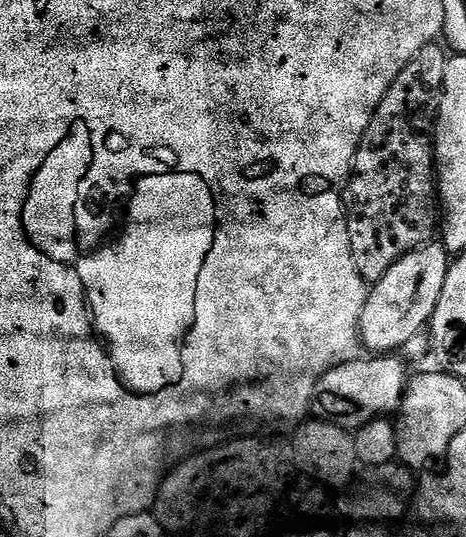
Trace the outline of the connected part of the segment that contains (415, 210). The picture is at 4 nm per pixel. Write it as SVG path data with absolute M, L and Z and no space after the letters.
M438 43L426 45L415 55L408 67L396 75L392 87L388 87L382 102L374 108L368 131L364 131L364 139L354 156L350 179L342 190L342 208L346 211L348 239L352 243L356 271L360 271L368 283L379 281L405 253L427 244L439 228L440 198L434 164L434 127L447 60L447 50Z

